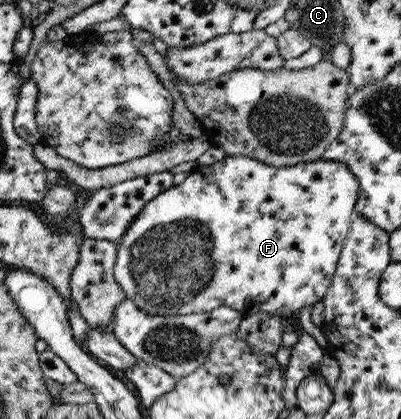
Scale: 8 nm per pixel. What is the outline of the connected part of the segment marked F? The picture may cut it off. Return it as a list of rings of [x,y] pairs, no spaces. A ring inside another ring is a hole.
[[[225,155],[223,160],[211,165],[197,166],[195,170],[188,172],[182,183],[173,184],[142,205],[141,211],[135,214],[117,243],[113,266],[115,283],[123,290],[127,299],[149,315],[181,316],[193,312],[203,313],[221,306],[236,309],[242,313],[243,318],[259,312],[285,317],[297,315],[301,307],[311,305],[323,298],[329,287],[329,280],[336,268],[341,246],[352,222],[357,192],[358,183],[351,170],[345,163],[337,160],[315,160],[314,162],[296,163],[289,167],[273,167],[249,156]]]

